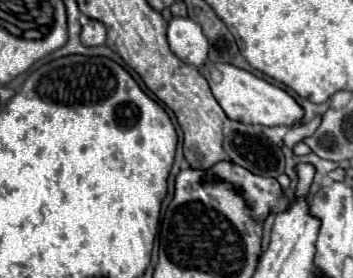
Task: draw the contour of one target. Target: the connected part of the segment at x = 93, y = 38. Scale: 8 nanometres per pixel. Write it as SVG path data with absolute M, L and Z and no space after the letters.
M86 21L86 25L82 27L82 33L80 33L80 39L86 47L92 47L92 45L104 45L106 41L106 27L100 23L100 21Z

